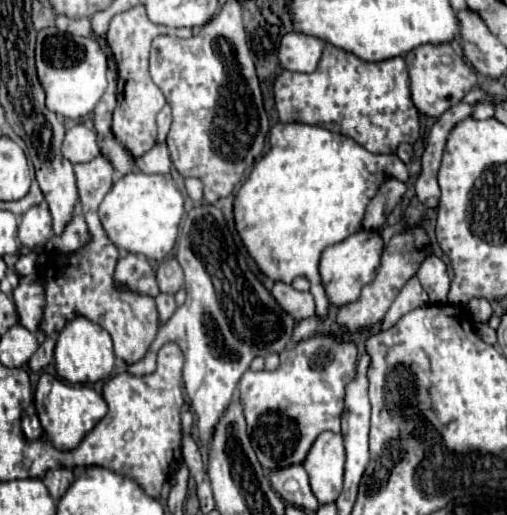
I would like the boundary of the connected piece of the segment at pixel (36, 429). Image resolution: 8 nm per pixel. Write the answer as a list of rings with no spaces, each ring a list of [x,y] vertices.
[[[37,415],[25,416],[21,419],[21,429],[27,439],[42,437],[43,429]]]

